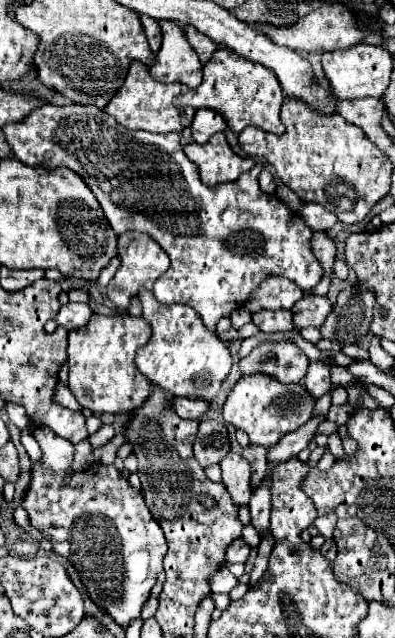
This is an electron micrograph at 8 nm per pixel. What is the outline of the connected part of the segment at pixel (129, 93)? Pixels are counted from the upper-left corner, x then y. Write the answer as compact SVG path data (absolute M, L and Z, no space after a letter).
M132 61L126 81L120 87L120 91L112 97L112 101L104 107L106 113L110 113L118 123L126 125L128 129L146 129L152 133L170 133L170 131L182 131L192 123L194 109L190 107L176 107L172 99L180 95L182 83L160 83L150 77L148 67L140 61Z

